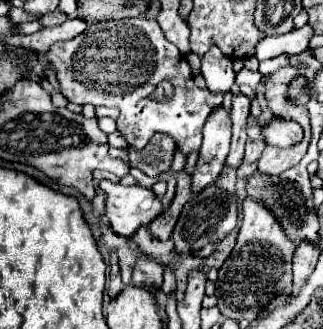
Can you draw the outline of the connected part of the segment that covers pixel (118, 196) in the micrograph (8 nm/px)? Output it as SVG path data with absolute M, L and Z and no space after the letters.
M101 181L101 189L107 193L107 217L117 235L135 235L135 231L149 225L163 211L157 195L141 185L123 187Z

